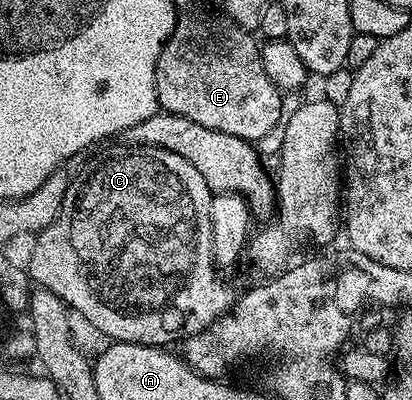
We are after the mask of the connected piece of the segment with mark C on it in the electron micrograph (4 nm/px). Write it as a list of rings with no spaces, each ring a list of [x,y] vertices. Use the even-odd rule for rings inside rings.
[[[124,145],[107,151],[102,158],[91,159],[79,170],[63,196],[59,216],[55,216],[55,220],[51,220],[51,224],[47,224],[47,228],[43,228],[40,234],[36,235],[34,242],[37,243],[29,254],[27,273],[38,287],[50,290],[61,298],[74,315],[82,314],[99,333],[106,334],[106,339],[165,348],[173,344],[169,342],[180,343],[192,334],[203,332],[203,328],[207,328],[214,320],[228,314],[235,301],[235,293],[233,294],[227,283],[217,279],[219,270],[213,260],[211,240],[211,200],[214,193],[207,188],[207,180],[203,180],[198,170],[175,152],[167,152],[158,146]]]

